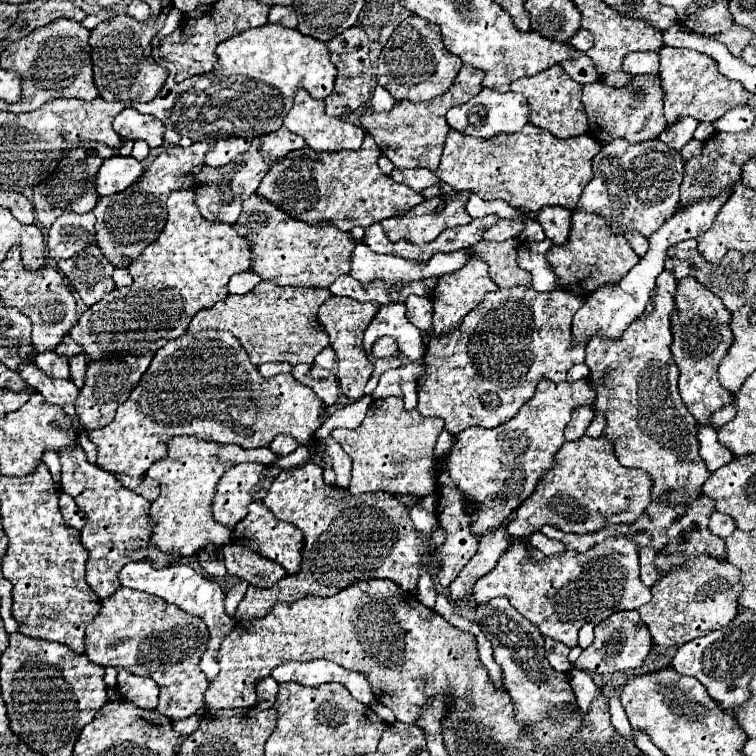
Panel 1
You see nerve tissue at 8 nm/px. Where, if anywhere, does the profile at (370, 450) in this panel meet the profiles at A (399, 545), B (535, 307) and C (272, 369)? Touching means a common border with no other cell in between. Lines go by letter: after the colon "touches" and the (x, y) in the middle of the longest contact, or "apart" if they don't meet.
A: touches (370, 492)
B: touches (431, 416)
C: apart

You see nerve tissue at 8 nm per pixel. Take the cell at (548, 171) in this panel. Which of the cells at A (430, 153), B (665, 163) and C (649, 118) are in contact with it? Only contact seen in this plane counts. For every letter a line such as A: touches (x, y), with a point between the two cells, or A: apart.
A: touches (442, 149)
B: touches (589, 181)
C: touches (594, 138)

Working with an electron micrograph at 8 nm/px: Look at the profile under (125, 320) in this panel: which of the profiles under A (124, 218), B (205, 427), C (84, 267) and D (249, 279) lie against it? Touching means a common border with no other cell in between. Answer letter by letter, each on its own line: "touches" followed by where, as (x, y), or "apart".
A: touches (163, 223)
B: touches (169, 341)
C: touches (102, 298)
D: touches (231, 277)

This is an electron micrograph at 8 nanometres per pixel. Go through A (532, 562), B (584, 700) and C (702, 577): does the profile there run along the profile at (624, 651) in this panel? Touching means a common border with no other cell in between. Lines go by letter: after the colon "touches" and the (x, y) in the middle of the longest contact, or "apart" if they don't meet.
A: touches (615, 613)
B: touches (580, 669)
C: touches (646, 626)

